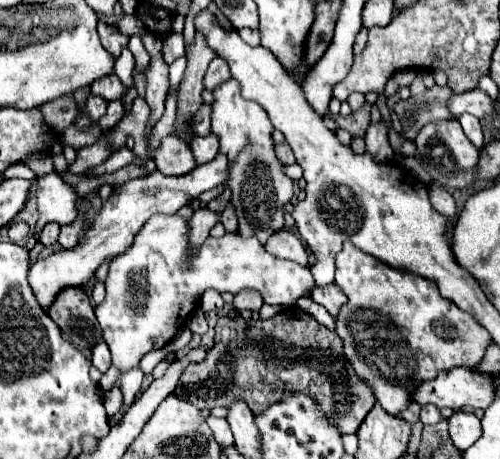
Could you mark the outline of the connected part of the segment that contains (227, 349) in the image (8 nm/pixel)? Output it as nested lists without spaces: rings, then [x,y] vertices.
[[[288,308],[278,312],[274,318],[270,320],[244,320],[244,318],[228,318],[222,316],[218,318],[216,324],[216,338],[214,338],[214,346],[208,352],[206,360],[200,364],[192,364],[188,366],[188,370],[182,374],[178,386],[176,386],[176,396],[184,398],[188,402],[192,402],[196,408],[204,410],[204,408],[216,408],[216,406],[230,406],[230,402],[234,398],[244,398],[246,404],[250,404],[250,410],[254,414],[260,414],[266,406],[270,406],[270,402],[274,402],[274,398],[278,398],[278,390],[302,390],[302,394],[310,394],[314,396],[320,406],[322,412],[326,412],[326,418],[330,418],[340,434],[354,434],[358,430],[358,426],[362,424],[362,420],[366,418],[368,410],[374,406],[376,398],[372,394],[372,390],[366,386],[366,382],[362,382],[348,358],[344,356],[342,350],[342,340],[338,338],[336,332],[328,330],[326,326],[318,324],[310,314],[306,314],[300,308]]]

